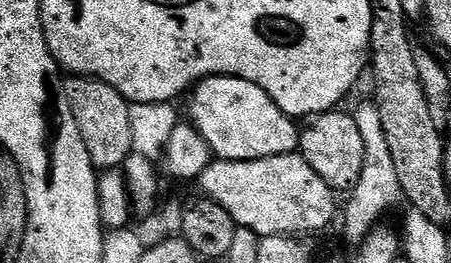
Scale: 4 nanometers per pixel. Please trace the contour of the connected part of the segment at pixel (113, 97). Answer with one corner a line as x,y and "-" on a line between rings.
68,77
62,83
61,93
69,104
69,112
73,112
73,120
77,120
77,132
85,140
85,152
89,152
96,171
119,170
133,153
132,121
129,120
132,103
117,88
109,88
109,84
96,78

